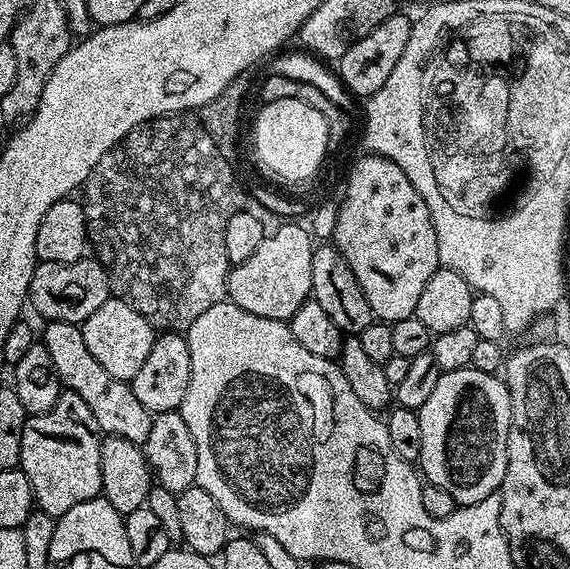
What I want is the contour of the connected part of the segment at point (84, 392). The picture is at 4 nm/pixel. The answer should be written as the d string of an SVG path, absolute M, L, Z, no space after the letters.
M63 321L45 322L44 328L46 330L43 333L41 330L40 333L40 343L44 347L48 347L48 355L52 358L52 363L56 367L56 375L62 380L63 386L69 392L80 395L80 399L84 399L84 403L88 403L88 411L92 411L92 419L96 419L99 430L111 437L119 437L125 441L131 441L133 445L145 443L148 439L148 431L152 431L151 413L144 407L144 403L140 403L140 399L136 399L136 395L132 395L127 382L108 375L108 371L104 371L104 367L100 367L100 363L96 363L96 359L92 359L88 347L84 347L84 335L81 328Z

